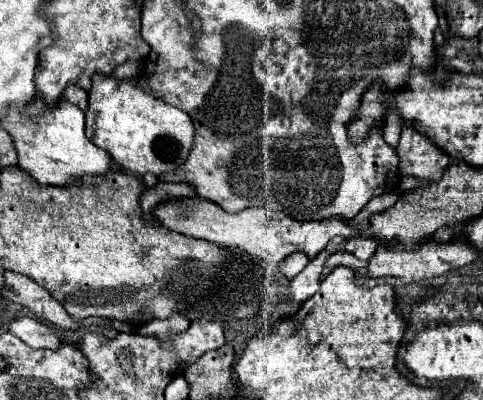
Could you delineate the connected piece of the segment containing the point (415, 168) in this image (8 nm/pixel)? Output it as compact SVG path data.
M402 128L400 144L396 148L400 176L412 176L428 182L440 180L444 168L450 164L450 158L424 134L418 134L414 128Z

